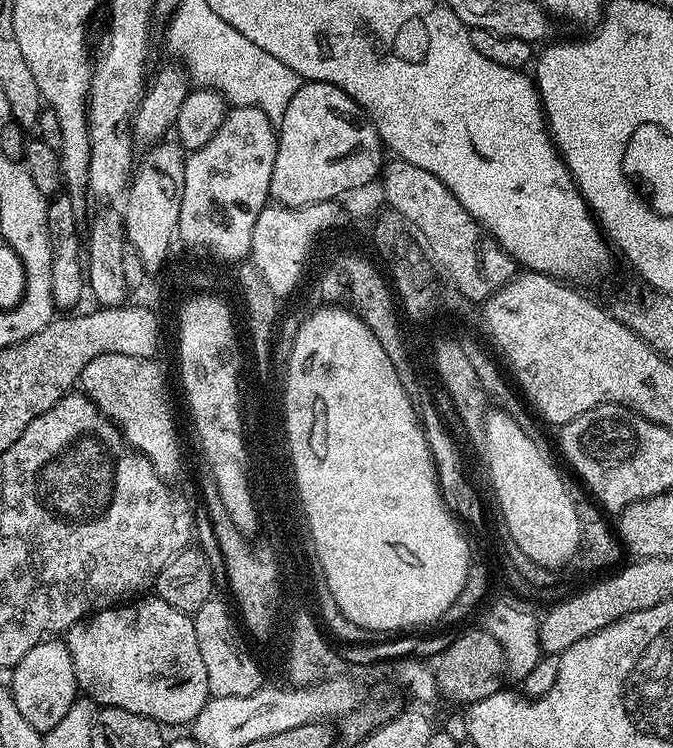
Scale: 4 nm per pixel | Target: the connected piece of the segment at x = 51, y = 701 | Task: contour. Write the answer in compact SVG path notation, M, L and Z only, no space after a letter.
M53 638L44 640L22 662L18 662L12 669L12 683L10 685L14 702L18 702L19 712L30 721L34 730L49 732L62 717L66 710L78 699L74 662L70 658L70 650L63 639Z

